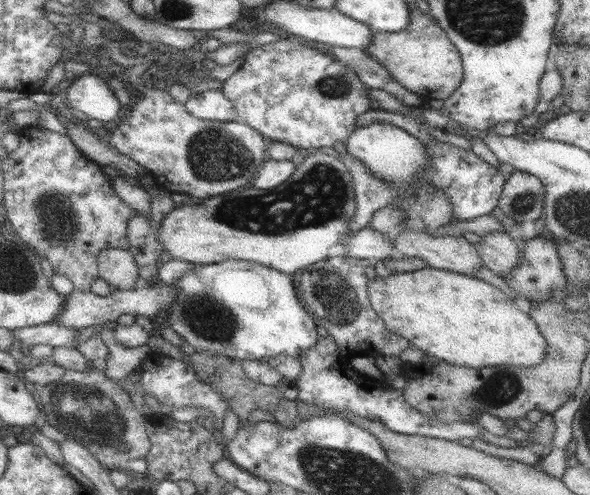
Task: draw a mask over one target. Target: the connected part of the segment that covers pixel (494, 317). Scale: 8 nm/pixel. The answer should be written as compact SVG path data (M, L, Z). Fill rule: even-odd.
M427 266L424 269L420 269L420 271L393 272L388 275L388 277L376 277L376 281L372 281L370 284L370 290L371 300L376 308L376 313L378 313L379 317L386 323L387 329L391 330L394 334L400 334L402 337L407 338L410 342L410 346L421 349L429 357L436 357L452 365L457 365L458 367L470 367L474 369L480 369L490 365L532 367L538 365L544 359L547 343L545 342L544 336L540 334L540 329L536 326L536 323L528 316L528 313L524 311L524 307L518 302L515 302L514 299L508 298L500 289L489 285L482 279L454 273L452 271L433 269Z

